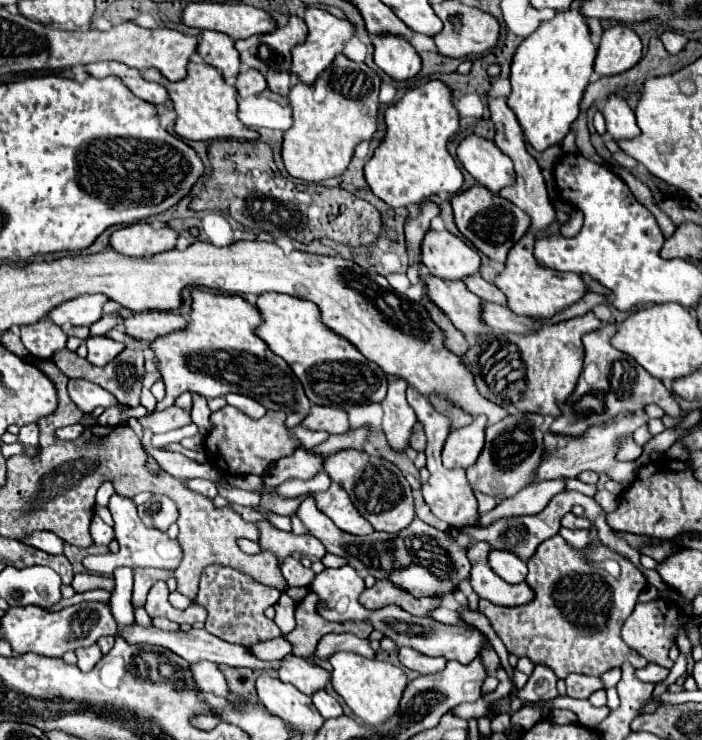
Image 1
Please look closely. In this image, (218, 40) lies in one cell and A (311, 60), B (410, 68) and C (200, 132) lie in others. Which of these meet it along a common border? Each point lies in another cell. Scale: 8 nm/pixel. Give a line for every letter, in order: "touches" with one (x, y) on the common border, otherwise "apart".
A: apart
B: apart
C: touches (218, 70)

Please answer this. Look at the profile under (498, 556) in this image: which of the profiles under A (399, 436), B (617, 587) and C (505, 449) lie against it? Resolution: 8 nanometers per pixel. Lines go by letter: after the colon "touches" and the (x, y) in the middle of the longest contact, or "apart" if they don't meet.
A: apart
B: touches (527, 571)
C: apart

